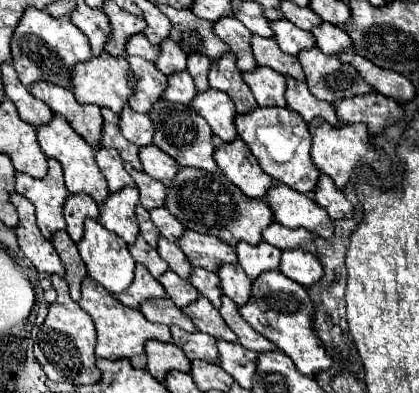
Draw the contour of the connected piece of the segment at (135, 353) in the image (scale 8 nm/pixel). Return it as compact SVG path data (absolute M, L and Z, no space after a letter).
M90 277L84 279L82 283L82 297L78 305L92 317L98 333L98 343L96 343L96 357L104 359L130 359L130 363L138 369L146 369L146 353L144 353L144 343L148 339L158 339L158 341L170 341L170 329L166 325L150 323L138 309L128 309L124 307L114 295L104 291L96 281Z

